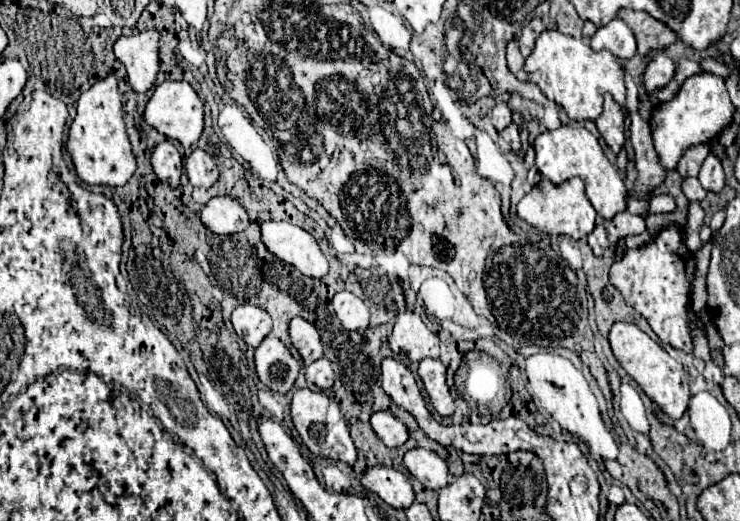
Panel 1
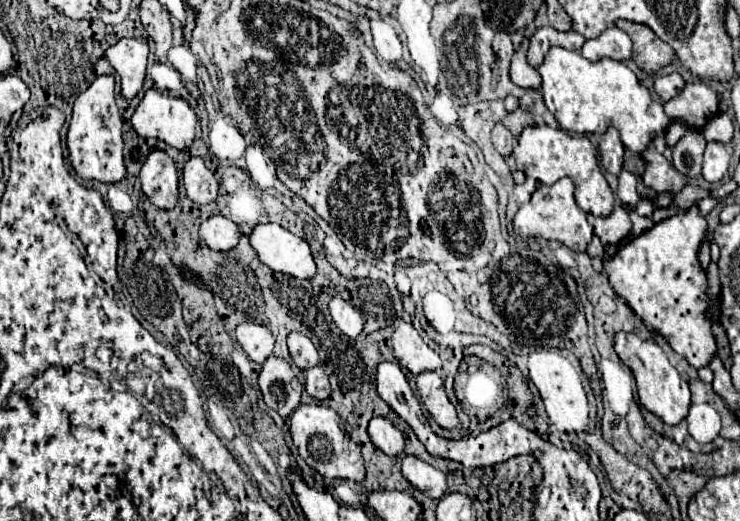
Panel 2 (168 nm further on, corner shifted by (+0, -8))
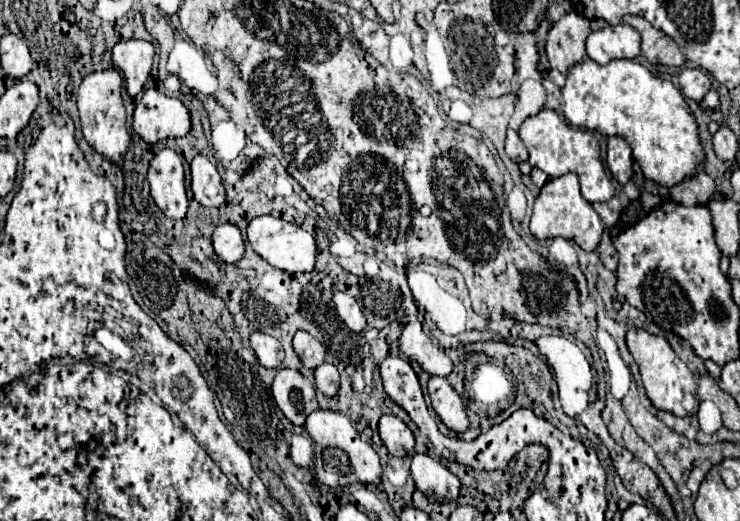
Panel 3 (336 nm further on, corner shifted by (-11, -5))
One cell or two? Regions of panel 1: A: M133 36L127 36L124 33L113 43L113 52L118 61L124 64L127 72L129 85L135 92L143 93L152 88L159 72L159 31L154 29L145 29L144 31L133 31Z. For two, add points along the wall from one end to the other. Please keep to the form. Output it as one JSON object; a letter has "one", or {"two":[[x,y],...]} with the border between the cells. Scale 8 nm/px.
{"A":"one"}

